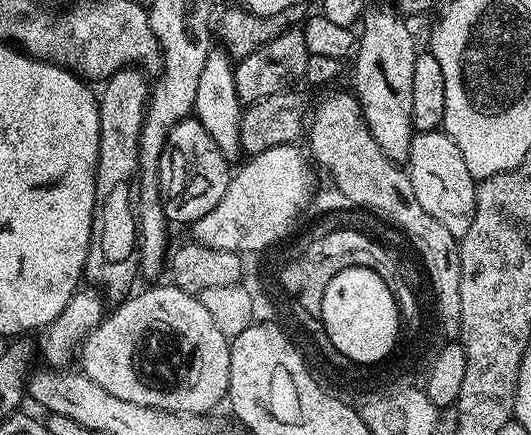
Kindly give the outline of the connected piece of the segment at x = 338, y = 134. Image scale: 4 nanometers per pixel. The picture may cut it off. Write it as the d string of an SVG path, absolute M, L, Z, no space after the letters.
M334 92L324 97L313 109L308 131L306 134L306 142L308 140L308 152L315 163L321 164L331 172L337 188L351 201L351 205L361 210L369 210L374 212L385 222L396 227L401 234L404 235L407 245L413 246L417 250L418 261L423 270L430 270L430 277L435 278L436 288L440 291L440 308L444 318L445 329L448 333L454 333L460 337L460 317L462 316L462 300L460 299L460 285L462 284L462 272L460 271L460 247L456 237L446 228L442 228L442 224L438 224L438 220L434 220L434 216L430 216L430 212L426 212L426 208L422 208L422 204L418 204L418 196L414 193L414 186L409 180L407 171L396 163L379 148L378 142L374 140L373 134L369 130L369 126L365 122L364 114L361 112L360 102L357 101L353 93Z

